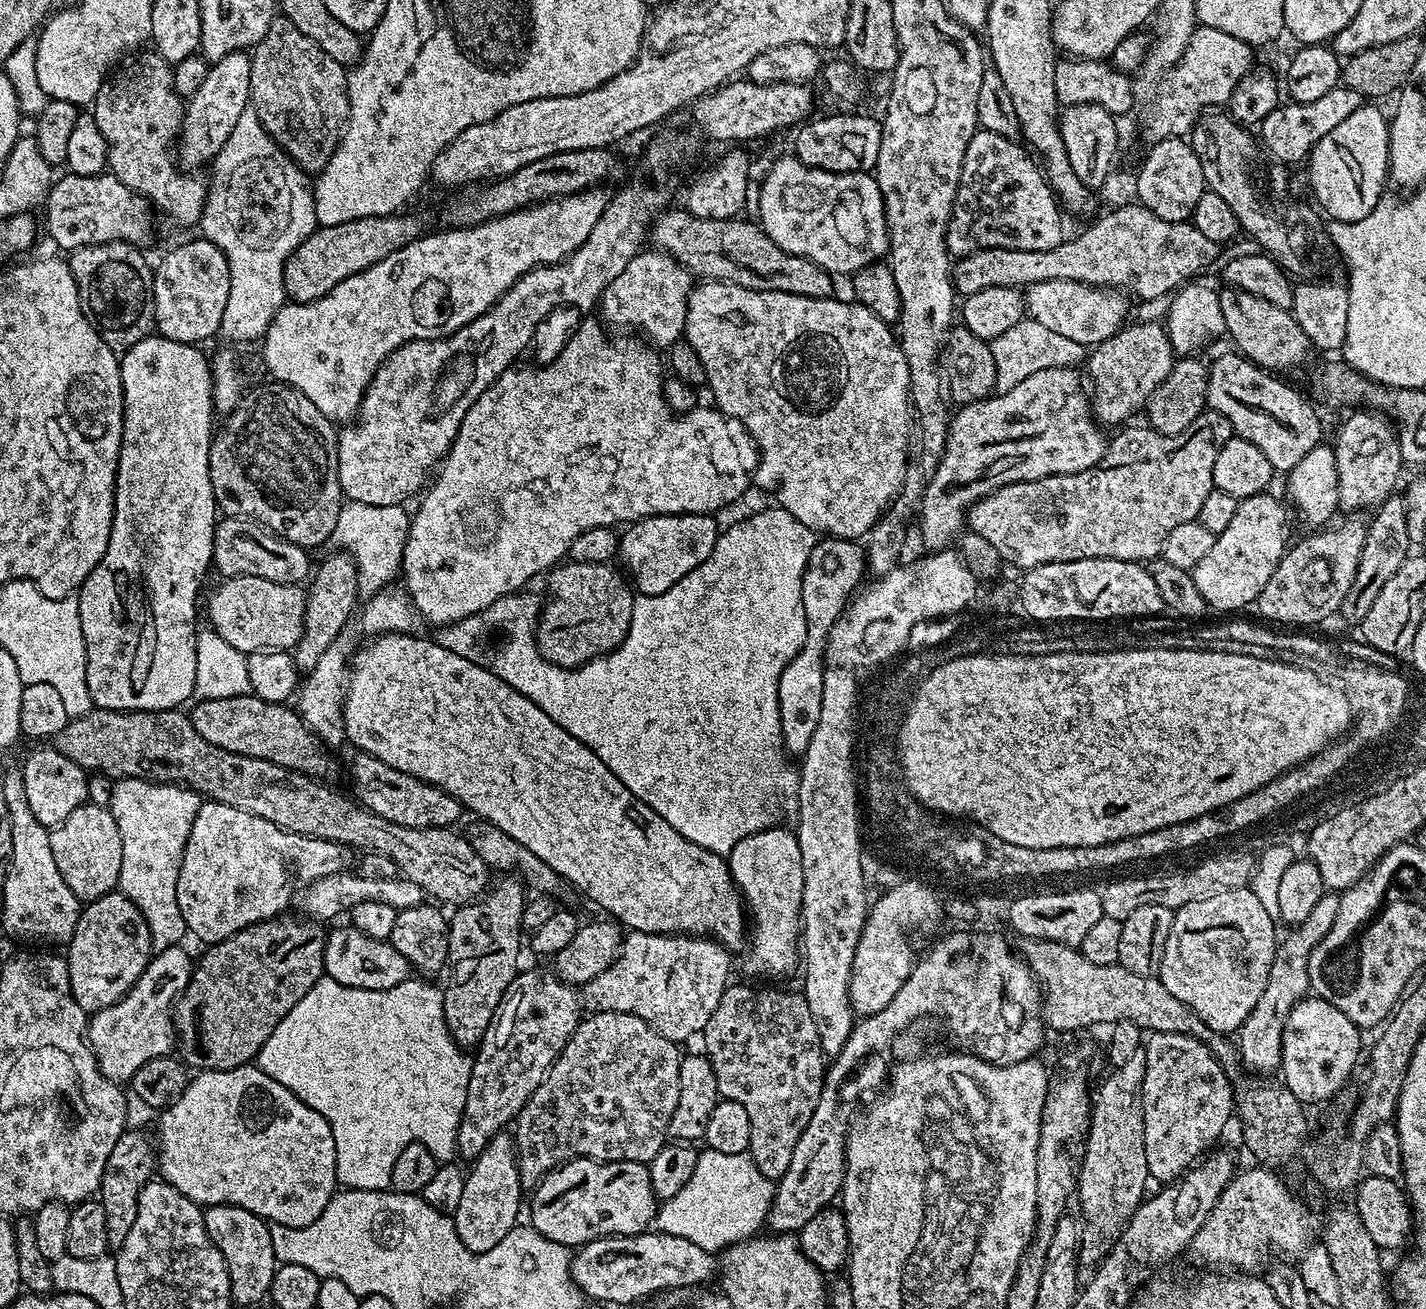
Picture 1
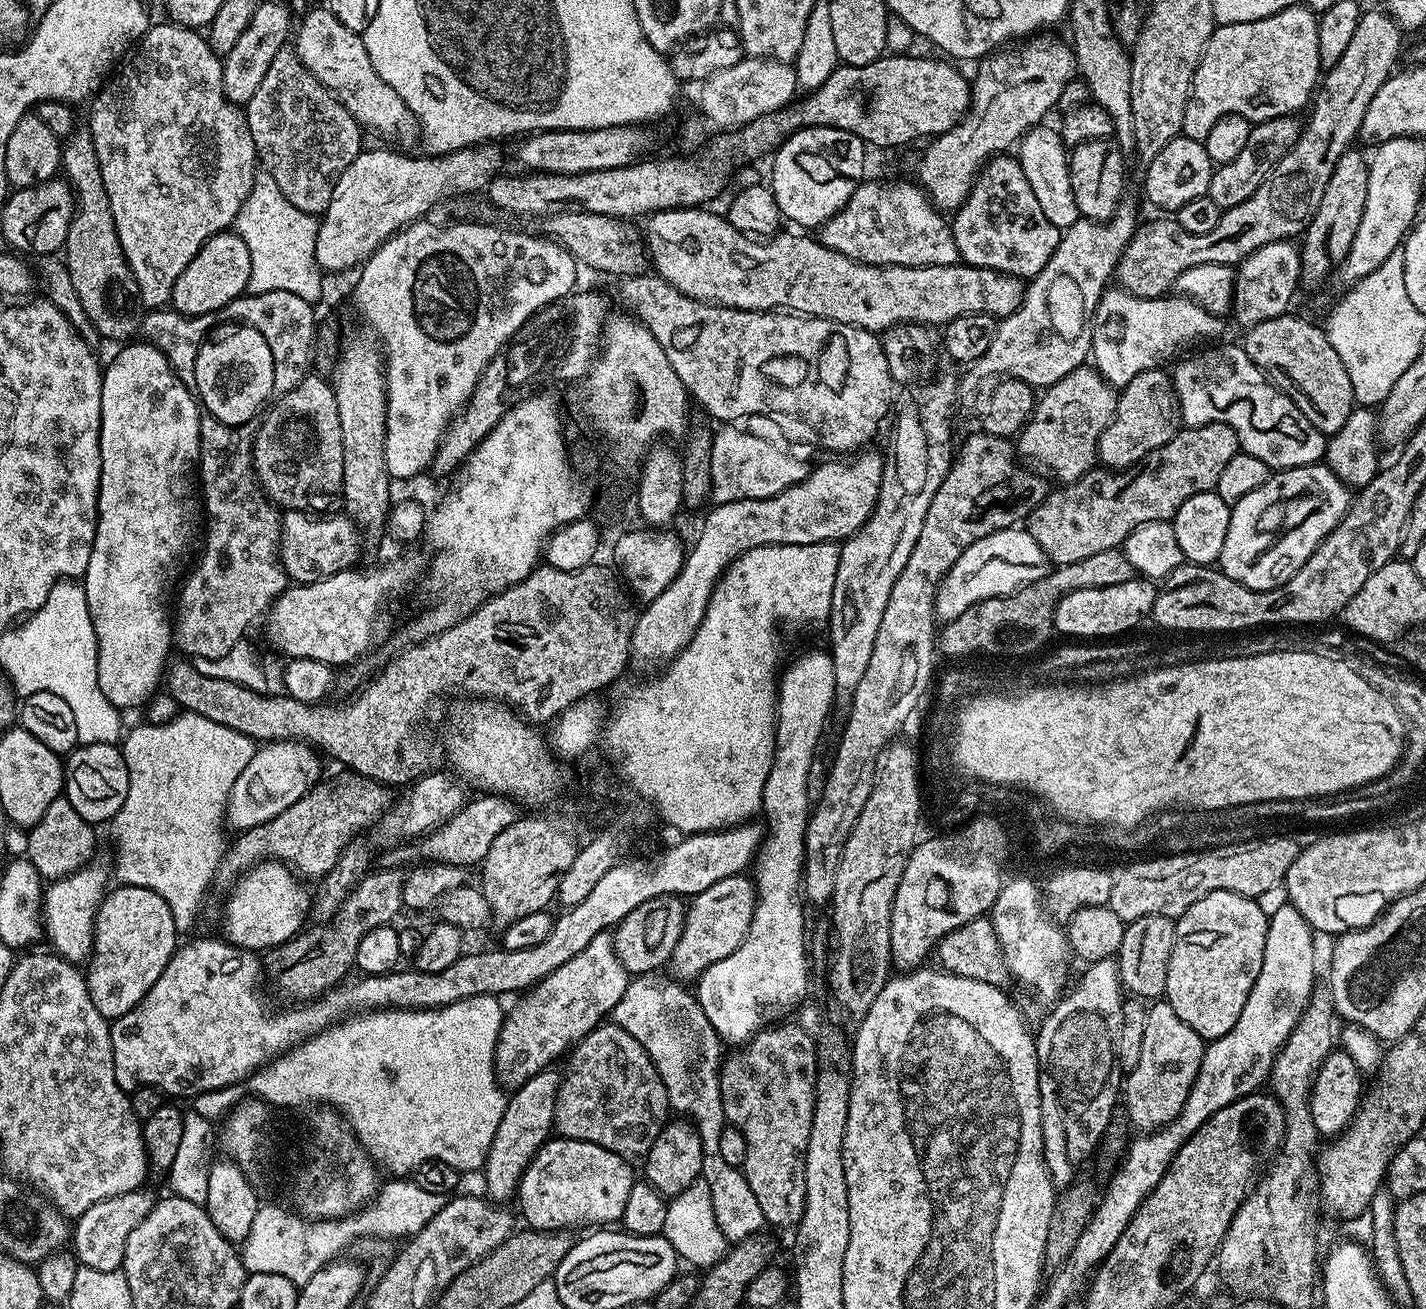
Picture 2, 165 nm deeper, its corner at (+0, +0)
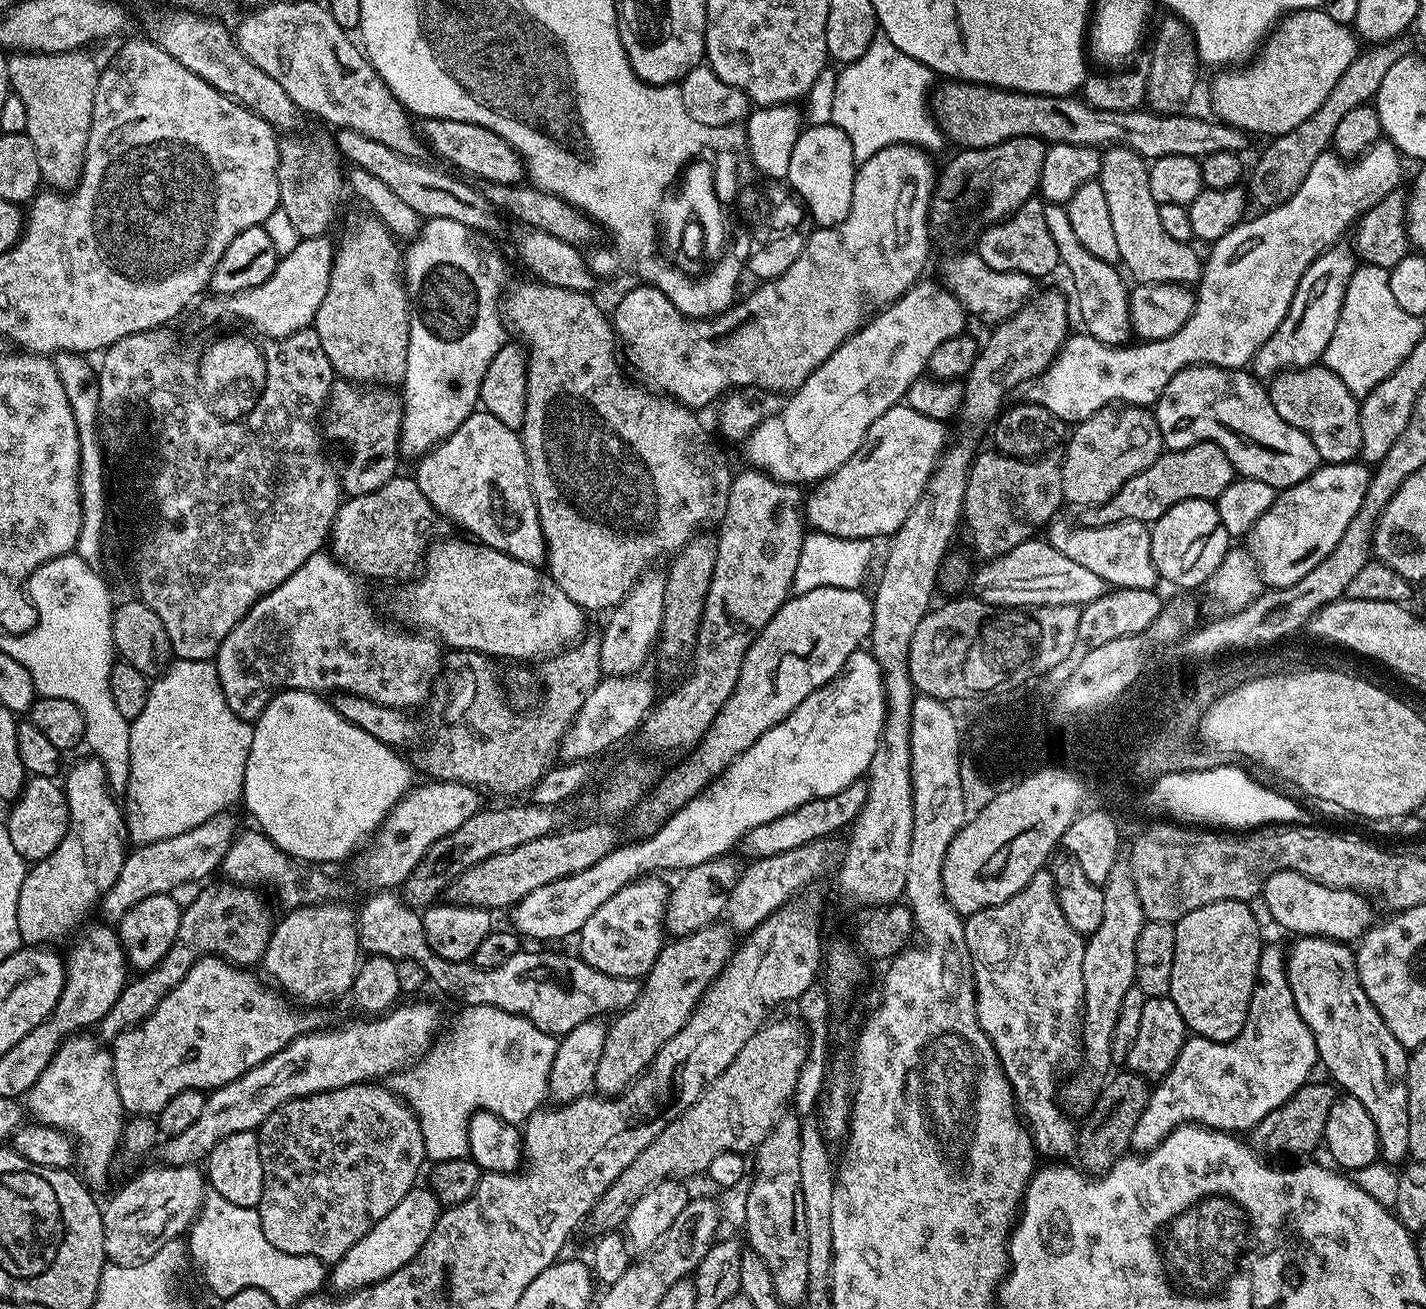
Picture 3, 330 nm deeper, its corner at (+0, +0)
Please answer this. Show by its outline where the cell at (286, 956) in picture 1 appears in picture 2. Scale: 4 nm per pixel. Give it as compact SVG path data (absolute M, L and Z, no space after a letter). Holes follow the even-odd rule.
M399 867L377 868L377 872L369 871L357 880L336 909L331 922L320 922L317 928L309 927L267 953L267 979L269 976L276 983L277 990L288 999L285 1001L315 1000L335 988L351 973L348 971L353 971L358 942L362 942L371 928L392 924L395 916L402 912L405 873Z

